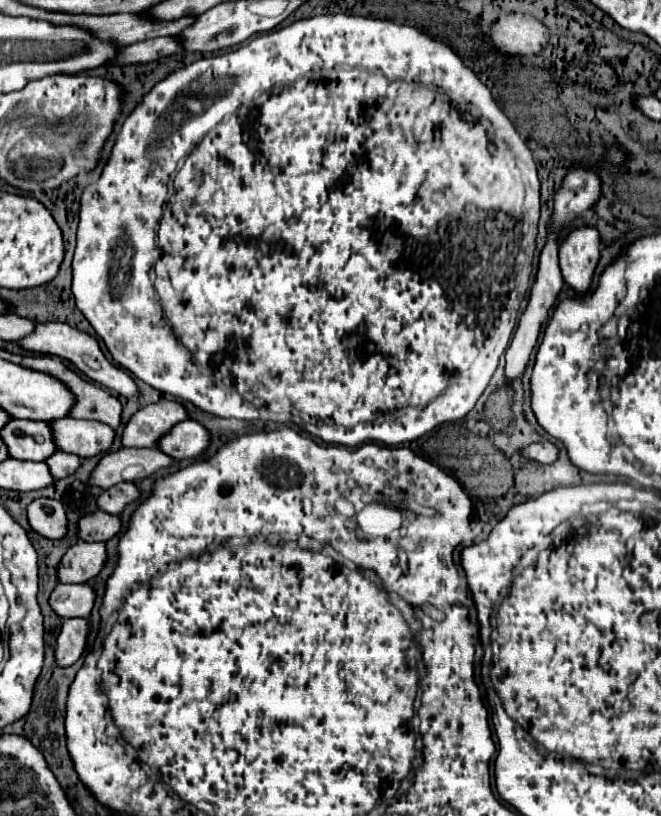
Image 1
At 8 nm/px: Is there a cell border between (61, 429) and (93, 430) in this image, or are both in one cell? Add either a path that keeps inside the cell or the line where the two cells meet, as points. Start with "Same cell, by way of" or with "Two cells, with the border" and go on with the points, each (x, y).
Same cell, by way of (77, 429)

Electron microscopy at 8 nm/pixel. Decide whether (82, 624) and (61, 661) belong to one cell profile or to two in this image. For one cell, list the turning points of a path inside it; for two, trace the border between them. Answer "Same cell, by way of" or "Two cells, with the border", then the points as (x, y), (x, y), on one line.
Same cell, by way of (68, 659)

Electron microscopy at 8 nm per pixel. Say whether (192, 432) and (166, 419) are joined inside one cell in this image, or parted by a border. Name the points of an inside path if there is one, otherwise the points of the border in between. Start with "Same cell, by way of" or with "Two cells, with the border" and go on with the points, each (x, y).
Two cells, with the border (157, 448), (158, 441), (163, 436), (166, 436), (170, 429), (173, 429), (178, 423), (189, 418)

